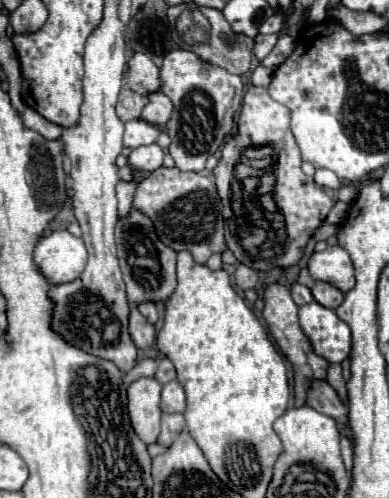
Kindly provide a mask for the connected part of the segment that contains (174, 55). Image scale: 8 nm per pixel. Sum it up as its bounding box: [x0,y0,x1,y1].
[160,50,242,172]

